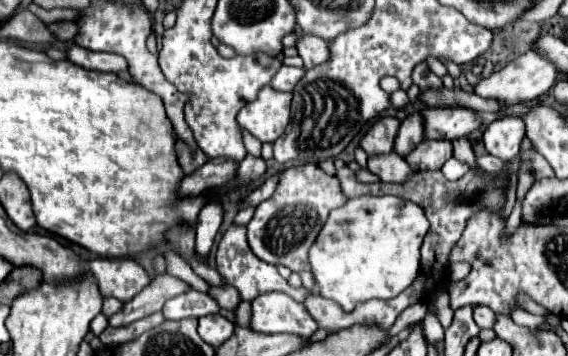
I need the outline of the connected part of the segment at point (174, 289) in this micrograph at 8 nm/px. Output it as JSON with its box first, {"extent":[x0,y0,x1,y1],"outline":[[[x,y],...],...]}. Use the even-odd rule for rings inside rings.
{"extent":[109,274,191,326],"outline":[[[159,274],[155,276],[141,294],[137,294],[131,302],[125,302],[125,308],[109,318],[111,326],[125,326],[139,318],[145,318],[153,312],[159,312],[165,304],[165,300],[179,296],[183,292],[189,292],[191,286],[171,274]]]}

